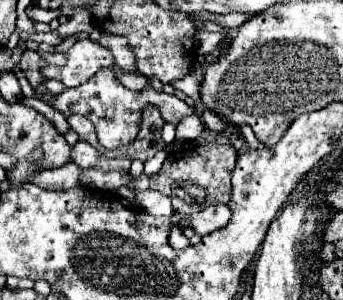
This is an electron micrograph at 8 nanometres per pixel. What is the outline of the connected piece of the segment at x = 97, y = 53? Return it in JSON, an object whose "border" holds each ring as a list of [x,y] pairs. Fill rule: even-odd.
{"border":[[[90,39],[76,41],[66,51],[66,63],[54,65],[44,61],[44,67],[40,69],[44,79],[58,79],[66,87],[78,87],[80,83],[88,81],[98,69],[112,65],[112,53],[104,49],[100,43],[94,43]]]}

